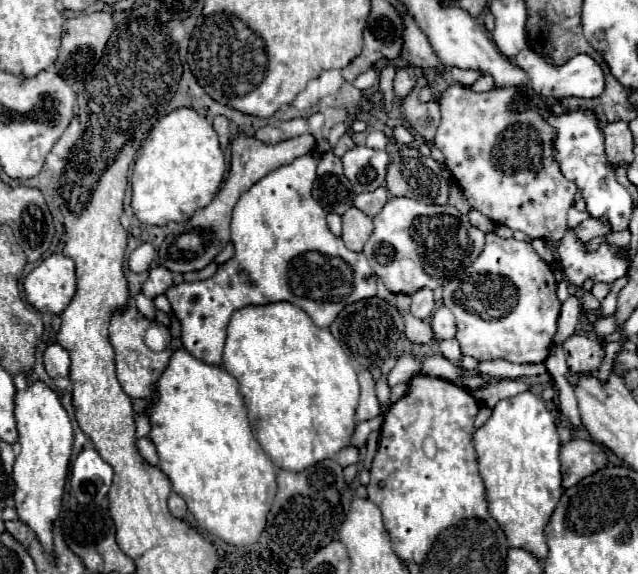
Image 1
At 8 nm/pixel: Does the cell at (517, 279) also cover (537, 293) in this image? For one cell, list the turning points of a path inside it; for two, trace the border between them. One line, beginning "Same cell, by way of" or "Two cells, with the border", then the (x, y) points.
Same cell, by way of (529, 284)

